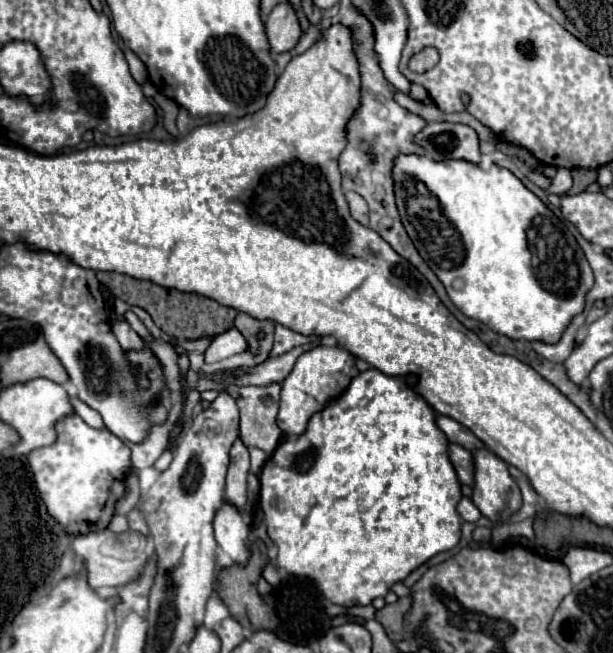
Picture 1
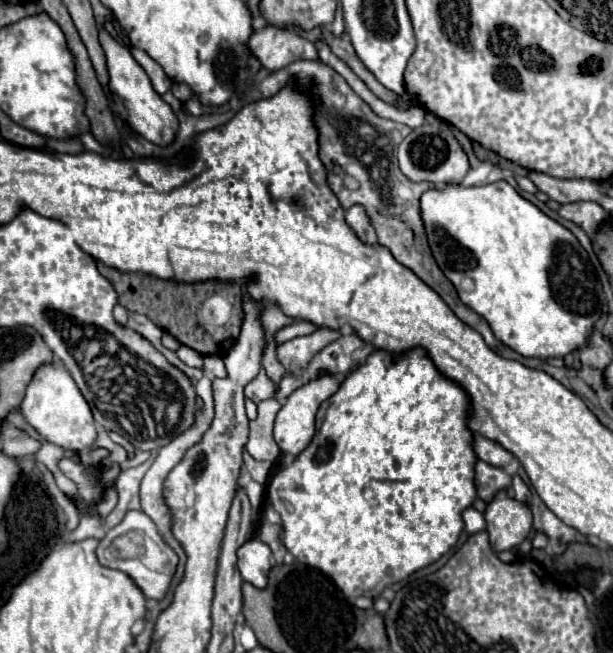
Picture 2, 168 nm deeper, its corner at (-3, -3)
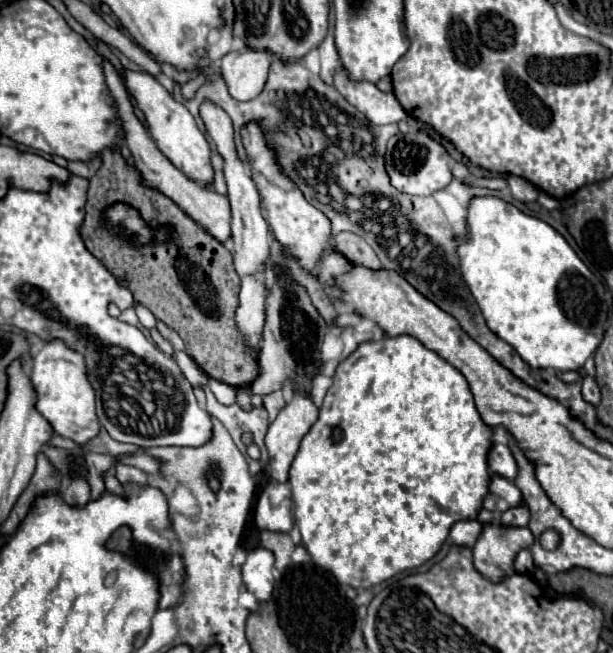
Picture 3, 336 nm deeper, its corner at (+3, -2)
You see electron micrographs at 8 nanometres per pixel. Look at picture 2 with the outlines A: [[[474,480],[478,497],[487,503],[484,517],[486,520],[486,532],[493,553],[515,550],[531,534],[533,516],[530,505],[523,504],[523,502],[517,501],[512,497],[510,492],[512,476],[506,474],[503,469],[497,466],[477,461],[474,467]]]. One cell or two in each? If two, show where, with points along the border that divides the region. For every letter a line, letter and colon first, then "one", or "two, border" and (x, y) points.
A: two, border (509, 492), (501, 490), (488, 504)

